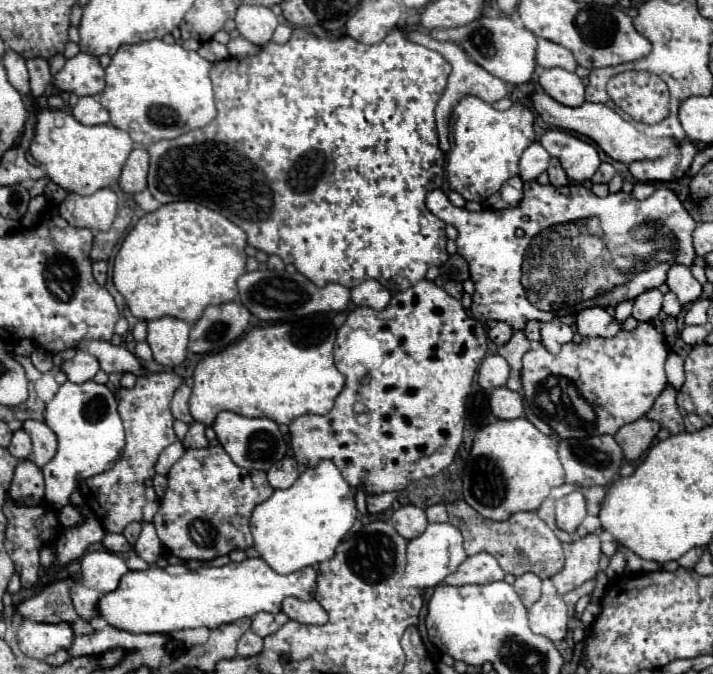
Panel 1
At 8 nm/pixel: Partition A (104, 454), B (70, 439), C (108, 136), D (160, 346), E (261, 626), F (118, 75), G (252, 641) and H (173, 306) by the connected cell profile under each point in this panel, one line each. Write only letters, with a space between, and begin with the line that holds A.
A B
C
D
E
F
G
H

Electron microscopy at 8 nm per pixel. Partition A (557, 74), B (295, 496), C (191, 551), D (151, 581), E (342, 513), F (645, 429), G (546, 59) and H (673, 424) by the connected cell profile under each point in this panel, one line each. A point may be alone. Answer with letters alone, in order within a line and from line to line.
A
B E
C
D
F
G
H

